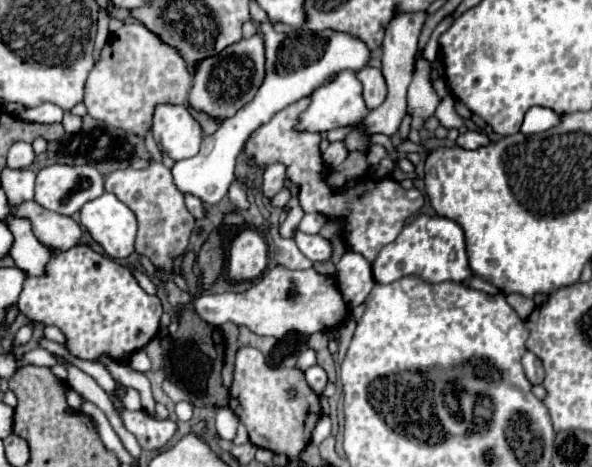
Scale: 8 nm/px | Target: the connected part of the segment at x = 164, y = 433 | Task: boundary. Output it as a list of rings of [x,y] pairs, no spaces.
[[[120,407],[116,411],[118,411],[124,427],[138,439],[140,447],[148,449],[148,451],[164,447],[172,439],[172,435],[178,431],[178,425],[174,421],[170,421],[170,419],[160,421],[152,415],[146,415],[146,411],[130,413],[126,407]]]

